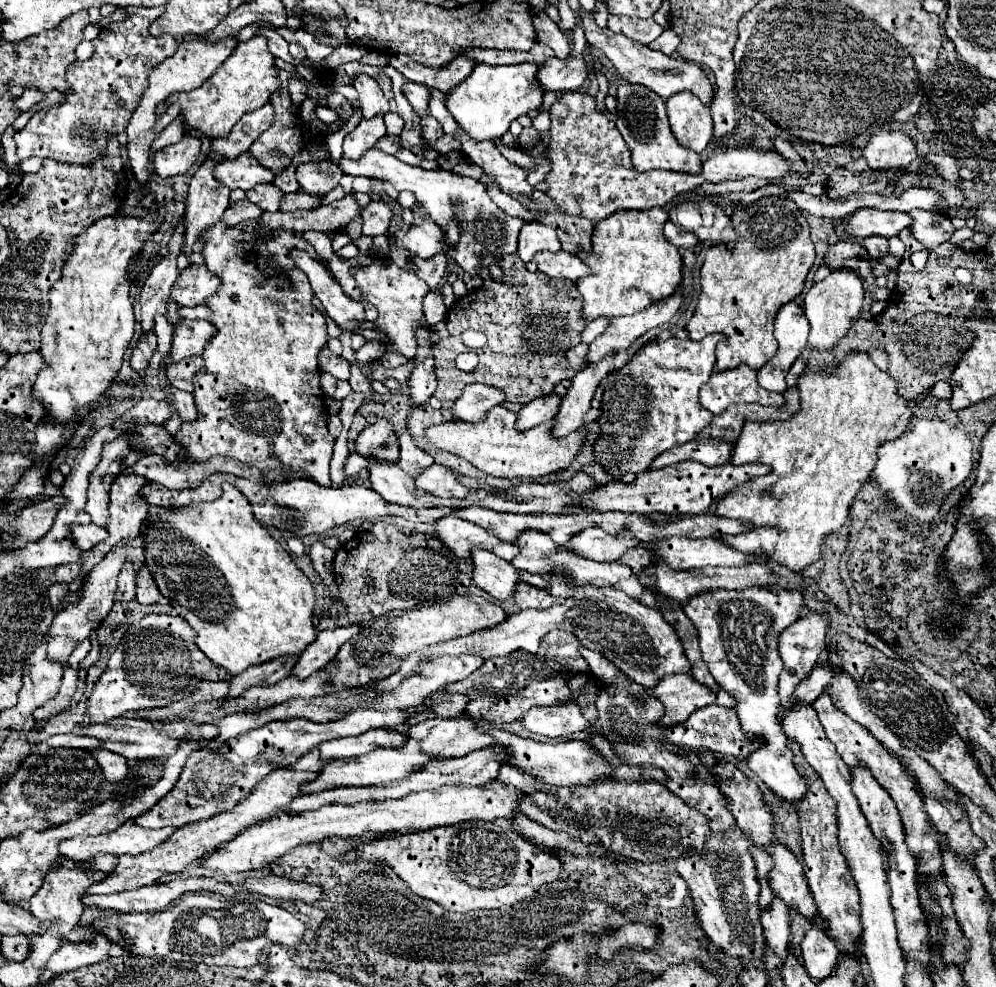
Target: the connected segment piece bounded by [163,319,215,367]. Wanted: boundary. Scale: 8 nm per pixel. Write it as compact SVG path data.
M207 319L179 321L179 325L175 325L175 333L173 333L173 341L171 341L171 353L163 361L163 365L167 367L167 365L177 363L185 357L201 355L207 339L211 339L211 331L215 331L215 329L211 327L211 323L207 323Z

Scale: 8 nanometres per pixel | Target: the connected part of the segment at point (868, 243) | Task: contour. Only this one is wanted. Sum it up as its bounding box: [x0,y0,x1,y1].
[863,236,888,259]

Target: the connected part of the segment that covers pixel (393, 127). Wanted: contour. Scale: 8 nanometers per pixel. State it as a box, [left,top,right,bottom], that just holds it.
[385,111,403,135]

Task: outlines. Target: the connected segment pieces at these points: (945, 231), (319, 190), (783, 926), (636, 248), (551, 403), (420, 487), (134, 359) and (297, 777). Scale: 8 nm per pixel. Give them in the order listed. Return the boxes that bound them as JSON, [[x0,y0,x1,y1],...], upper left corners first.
[[909,209,955,249],[295,161,343,195],[759,895,791,957],[577,209,683,317],[517,393,561,429],[413,465,469,497],[129,331,157,371],[85,747,323,895]]

